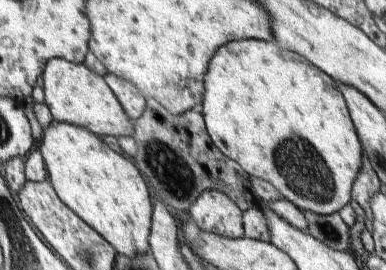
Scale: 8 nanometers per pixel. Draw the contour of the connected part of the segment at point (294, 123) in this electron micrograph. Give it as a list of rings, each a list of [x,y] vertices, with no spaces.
[[[245,39],[227,43],[218,49],[213,60],[210,61],[209,72],[206,73],[205,78],[203,104],[199,109],[203,111],[204,121],[212,137],[213,145],[216,145],[225,156],[237,161],[237,164],[240,164],[248,175],[269,181],[284,194],[285,199],[292,202],[297,208],[302,211],[308,210],[318,215],[330,215],[338,213],[343,206],[347,206],[351,202],[352,186],[357,176],[360,175],[362,161],[364,160],[360,138],[350,117],[345,97],[336,80],[333,80],[331,76],[325,74],[320,68],[317,68],[317,65],[314,65],[310,60],[305,60],[305,57],[301,56],[300,53],[282,49],[273,41]]]

